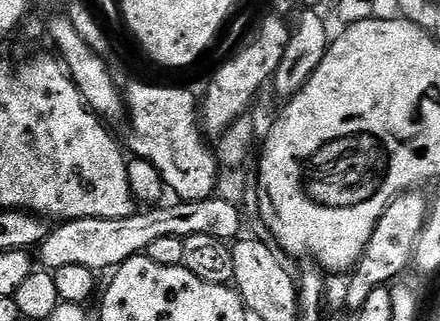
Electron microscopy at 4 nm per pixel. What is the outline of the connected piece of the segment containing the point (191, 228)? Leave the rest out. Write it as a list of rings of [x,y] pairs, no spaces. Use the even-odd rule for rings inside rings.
[[[218,196],[198,202],[178,201],[177,206],[165,205],[146,209],[146,214],[134,212],[129,218],[77,218],[74,222],[54,225],[49,231],[49,237],[39,247],[40,265],[50,272],[67,268],[71,264],[83,264],[83,268],[91,268],[94,272],[109,272],[127,260],[144,255],[149,246],[163,236],[184,239],[191,236],[215,236],[222,240],[233,240],[241,234],[242,207]]]

